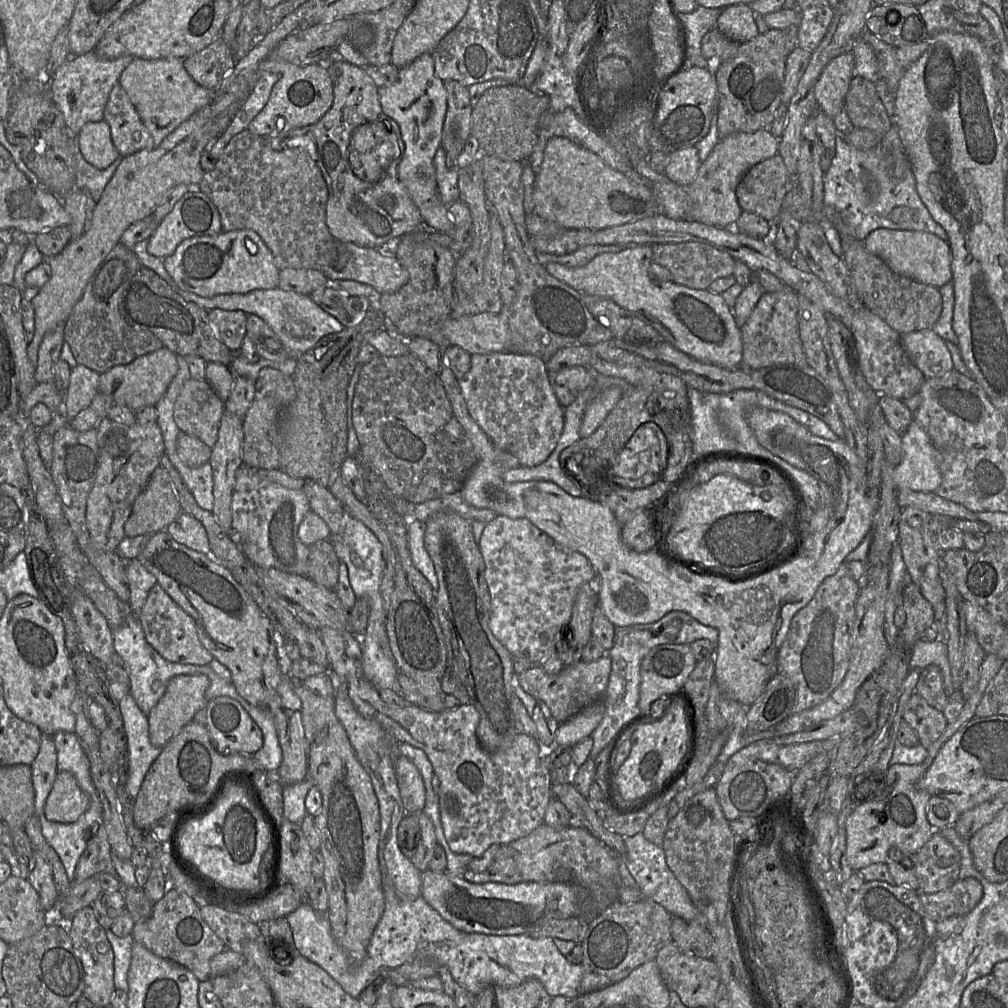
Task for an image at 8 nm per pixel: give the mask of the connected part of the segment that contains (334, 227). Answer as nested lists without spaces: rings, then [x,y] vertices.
[[[346,61],[328,63],[333,102],[327,113],[315,124],[289,129],[267,137],[273,150],[302,146],[310,151],[325,179],[328,189],[326,224],[339,242],[387,250],[403,235],[415,232],[423,224],[420,210],[398,178],[398,165],[404,154],[404,143],[398,124],[382,110],[378,87],[365,70]]]

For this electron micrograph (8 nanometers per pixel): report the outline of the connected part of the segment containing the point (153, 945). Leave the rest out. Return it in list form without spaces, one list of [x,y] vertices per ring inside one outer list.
[[[169,889],[160,901],[154,903],[150,918],[135,923],[132,937],[135,942],[142,944],[156,956],[171,960],[190,970],[199,982],[211,978],[211,959],[227,949],[202,918],[200,905],[176,889]]]

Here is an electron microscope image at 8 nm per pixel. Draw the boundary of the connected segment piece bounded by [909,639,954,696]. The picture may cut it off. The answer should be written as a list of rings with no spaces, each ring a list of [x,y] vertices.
[[[936,639],[933,642],[918,640],[911,649],[909,660],[910,669],[922,670],[931,664],[938,666],[941,669],[944,689],[949,696],[954,691],[954,687],[947,646],[942,639]]]

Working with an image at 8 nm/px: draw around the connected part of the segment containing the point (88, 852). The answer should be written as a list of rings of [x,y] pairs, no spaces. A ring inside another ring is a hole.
[[[103,825],[98,828],[94,835],[90,835],[86,849],[75,868],[74,882],[82,882],[98,873],[117,876],[111,860],[111,847]]]

